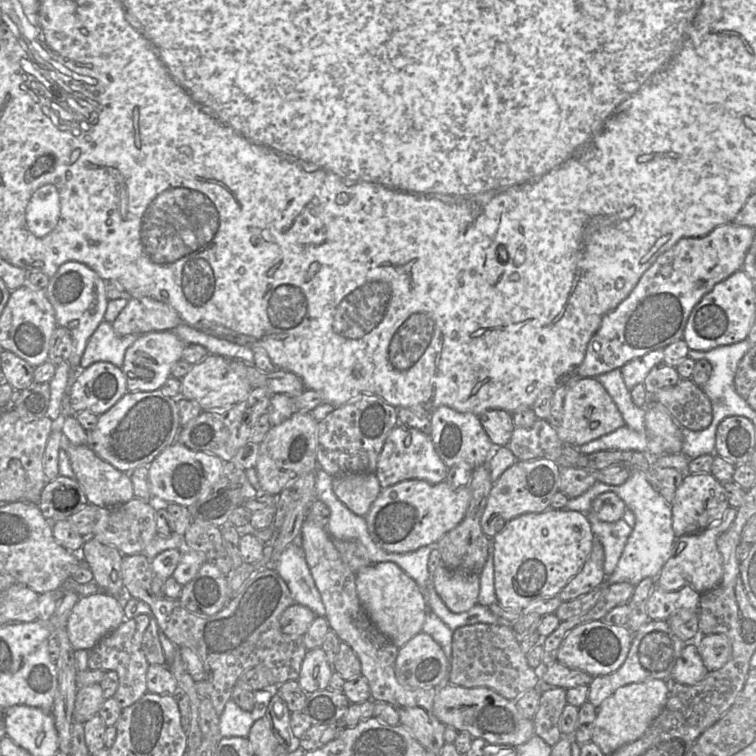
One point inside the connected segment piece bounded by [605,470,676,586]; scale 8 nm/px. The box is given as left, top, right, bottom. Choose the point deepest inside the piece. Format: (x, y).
(648, 547)

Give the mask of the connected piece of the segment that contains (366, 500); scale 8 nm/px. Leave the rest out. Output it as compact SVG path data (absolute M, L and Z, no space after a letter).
M346 473L333 478L333 492L353 513L365 516L382 487L373 473Z

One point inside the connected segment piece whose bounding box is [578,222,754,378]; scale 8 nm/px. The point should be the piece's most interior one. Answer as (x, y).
(654, 315)

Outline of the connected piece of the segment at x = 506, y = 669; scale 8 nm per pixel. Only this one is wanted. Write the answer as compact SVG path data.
M476 623L453 632L448 681L466 688L487 687L509 700L516 700L524 692L538 687L540 674L528 664L511 624Z

